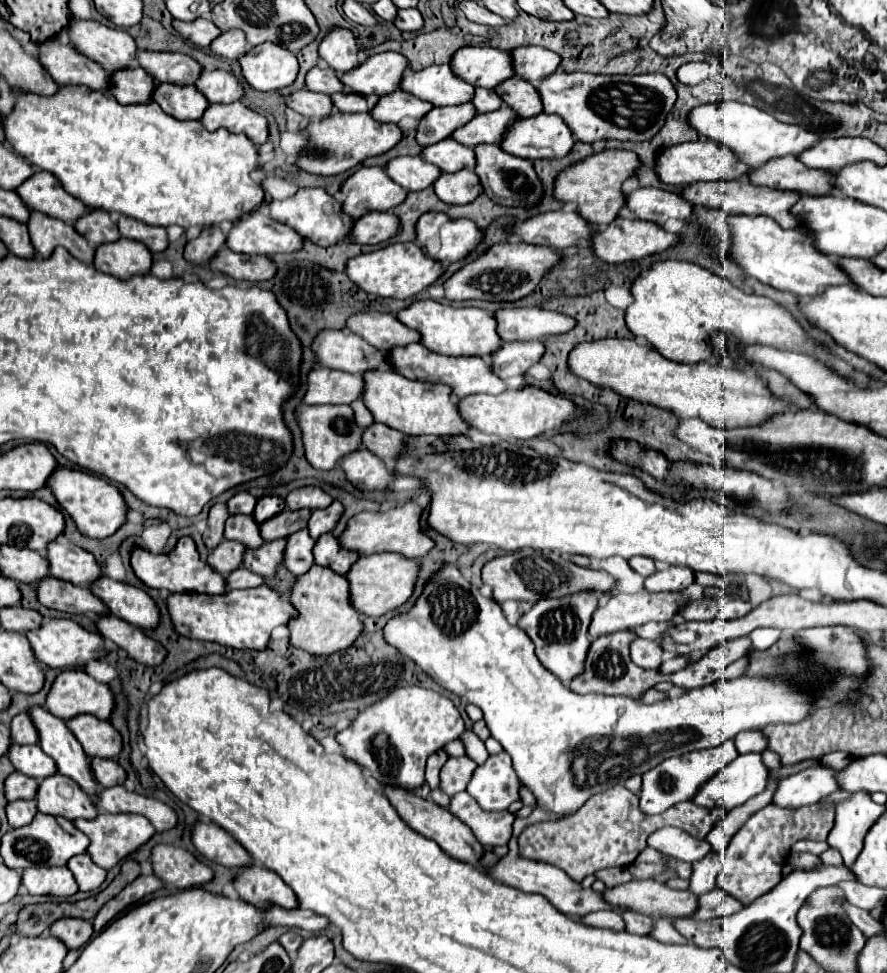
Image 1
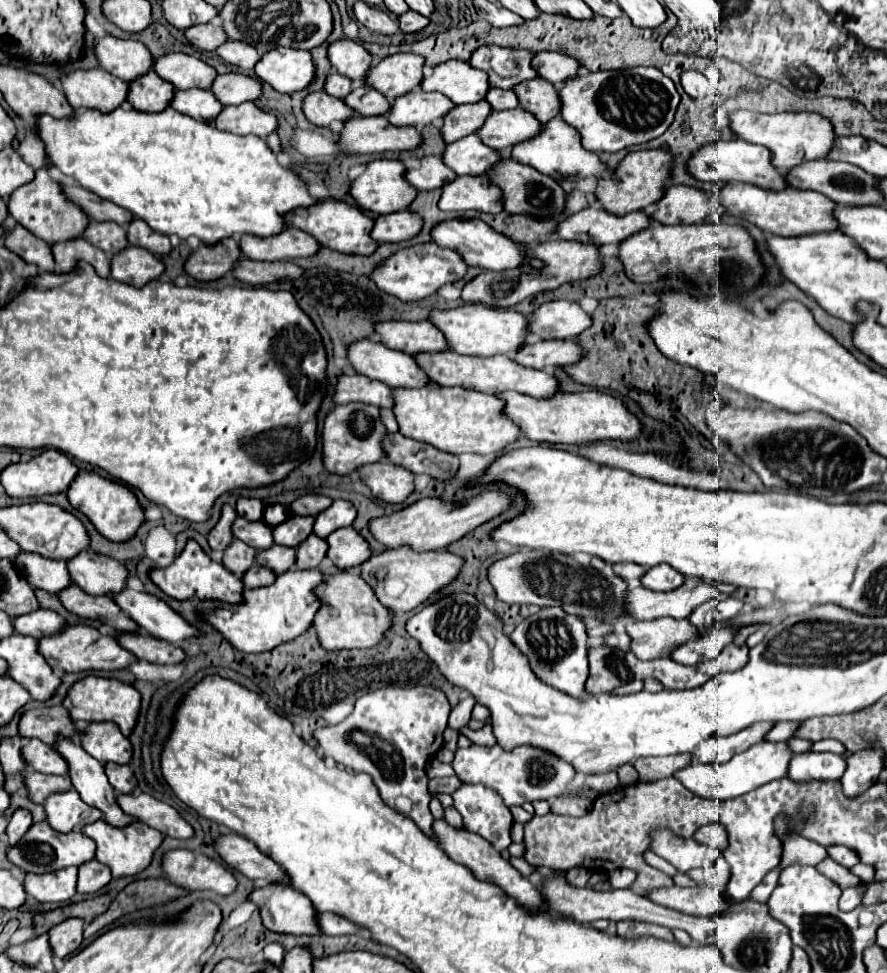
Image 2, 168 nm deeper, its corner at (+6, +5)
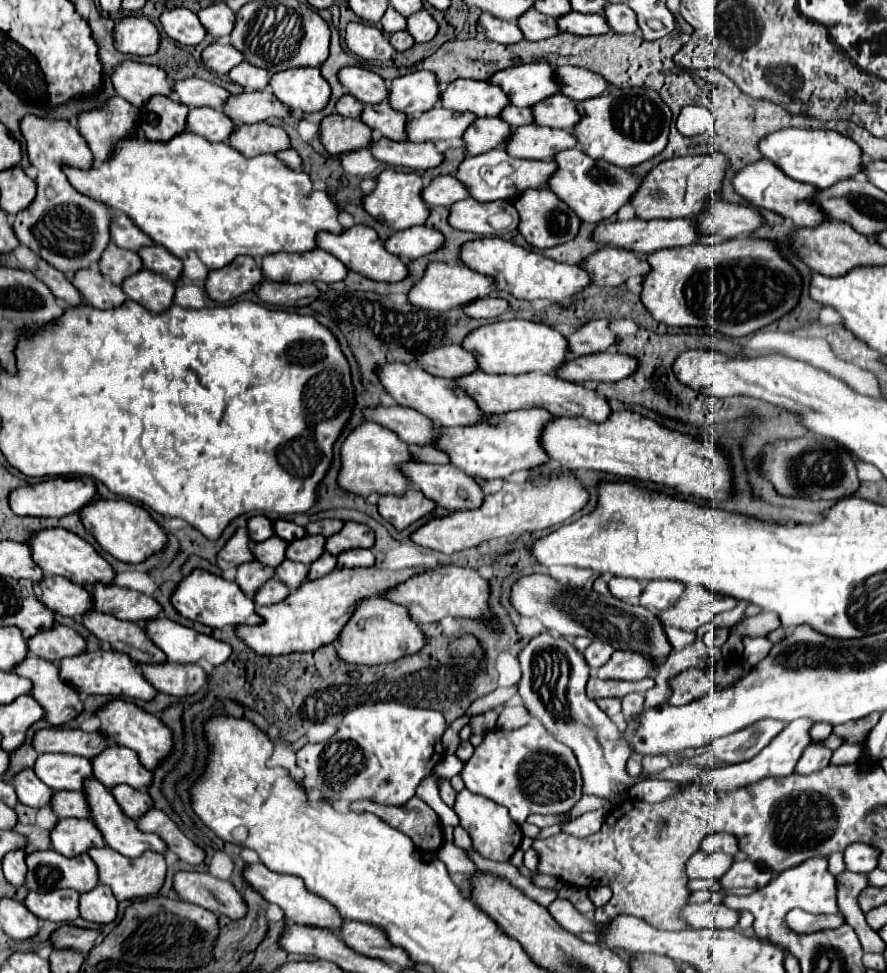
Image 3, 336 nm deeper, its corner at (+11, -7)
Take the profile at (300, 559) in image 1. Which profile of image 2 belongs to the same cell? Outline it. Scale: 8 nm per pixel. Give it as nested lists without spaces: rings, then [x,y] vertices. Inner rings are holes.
[[[309,535],[305,541],[301,541],[299,545],[297,545],[297,557],[295,557],[295,567],[297,569],[315,569],[319,563],[321,563],[321,559],[325,557],[325,549],[327,549],[327,545],[325,545],[325,539],[321,539],[321,537],[317,537],[317,535]]]

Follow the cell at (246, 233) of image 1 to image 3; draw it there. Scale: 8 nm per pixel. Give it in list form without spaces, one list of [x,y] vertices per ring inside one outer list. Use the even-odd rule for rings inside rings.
[[[318,249],[316,253],[276,253],[276,257],[264,257],[262,259],[262,267],[264,267],[264,275],[272,281],[286,281],[286,283],[314,283],[314,281],[322,281],[322,283],[336,283],[346,279],[348,275],[348,267],[338,261],[334,255],[326,253],[324,249]]]

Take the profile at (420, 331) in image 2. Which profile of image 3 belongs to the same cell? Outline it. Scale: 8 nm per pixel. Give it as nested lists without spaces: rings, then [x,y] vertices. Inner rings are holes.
[[[450,345],[444,349],[432,349],[432,351],[424,353],[418,359],[418,363],[422,365],[424,371],[438,375],[438,377],[450,377],[450,379],[470,375],[478,369],[476,355],[466,351],[460,345]]]

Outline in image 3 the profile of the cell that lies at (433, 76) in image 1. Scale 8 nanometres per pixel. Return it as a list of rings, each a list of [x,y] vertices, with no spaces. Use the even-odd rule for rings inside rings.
[[[460,79],[442,91],[442,107],[470,111],[478,117],[498,117],[510,105],[508,95],[492,83]]]

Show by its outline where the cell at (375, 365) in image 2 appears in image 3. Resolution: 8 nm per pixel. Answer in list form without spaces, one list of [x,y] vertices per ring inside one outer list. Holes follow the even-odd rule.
[[[406,363],[396,365],[384,365],[378,369],[382,385],[388,389],[388,393],[398,401],[402,407],[412,407],[418,413],[432,417],[432,421],[440,423],[442,427],[468,427],[468,425],[480,425],[484,419],[488,419],[488,413],[484,413],[478,403],[462,389],[454,379],[444,379],[426,373],[420,367],[410,367]]]

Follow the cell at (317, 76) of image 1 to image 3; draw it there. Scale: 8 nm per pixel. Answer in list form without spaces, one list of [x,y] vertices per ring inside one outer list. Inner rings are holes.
[[[344,95],[338,103],[336,103],[336,113],[344,115],[344,117],[352,117],[352,119],[360,119],[360,113],[362,113],[364,105],[354,99],[352,95]]]

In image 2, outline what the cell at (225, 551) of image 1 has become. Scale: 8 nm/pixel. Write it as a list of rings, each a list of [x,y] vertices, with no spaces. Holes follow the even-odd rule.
[[[233,539],[231,545],[225,549],[223,555],[223,565],[235,573],[237,577],[241,577],[241,573],[245,573],[245,569],[249,569],[253,565],[253,557],[255,557],[255,549],[251,549],[249,545],[245,545],[239,539]]]

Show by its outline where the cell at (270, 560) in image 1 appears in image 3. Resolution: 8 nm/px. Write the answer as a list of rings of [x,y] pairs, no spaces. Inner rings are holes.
[[[284,561],[284,565],[276,567],[276,577],[288,585],[288,589],[296,591],[306,579],[308,579],[308,565],[304,563],[294,563],[294,561]]]

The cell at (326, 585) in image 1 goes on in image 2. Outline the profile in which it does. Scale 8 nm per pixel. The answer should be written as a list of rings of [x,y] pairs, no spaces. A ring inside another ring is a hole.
[[[349,571],[327,575],[313,593],[321,601],[321,607],[315,613],[311,629],[315,631],[319,645],[327,651],[373,647],[389,629],[389,611],[377,601],[373,589],[359,575]]]

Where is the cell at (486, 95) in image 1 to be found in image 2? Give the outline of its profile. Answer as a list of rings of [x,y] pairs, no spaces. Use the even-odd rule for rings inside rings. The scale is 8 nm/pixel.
[[[489,89],[485,95],[485,101],[493,109],[515,109],[515,107],[519,107],[517,95],[513,91],[505,91],[505,89]]]

